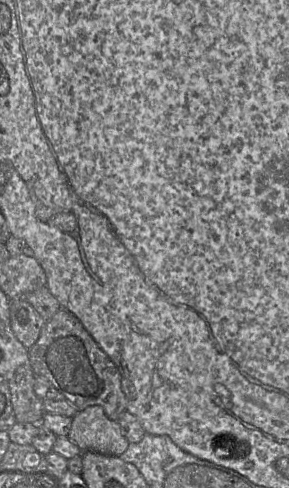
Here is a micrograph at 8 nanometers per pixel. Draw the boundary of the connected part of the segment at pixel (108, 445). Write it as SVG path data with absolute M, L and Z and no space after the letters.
M93 405L72 417L67 437L82 451L120 456L129 446L117 420L111 420L101 406Z

